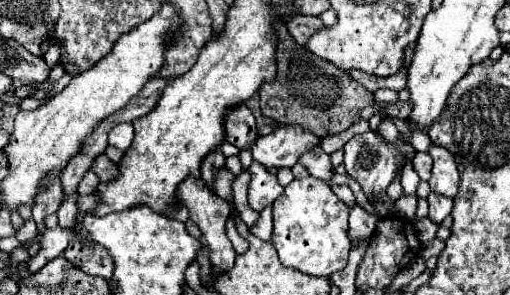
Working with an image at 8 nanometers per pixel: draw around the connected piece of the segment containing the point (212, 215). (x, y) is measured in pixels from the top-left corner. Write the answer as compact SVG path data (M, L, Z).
M188 177L188 181L184 181L184 185L180 185L180 203L188 207L190 219L202 231L202 237L204 237L206 247L208 247L208 257L212 263L212 275L222 275L222 273L230 271L234 265L234 259L236 259L232 243L228 241L226 231L224 231L226 219L230 217L230 211L232 211L230 203L226 199L218 199L214 193L208 191L208 187L200 179L194 179L194 177Z

